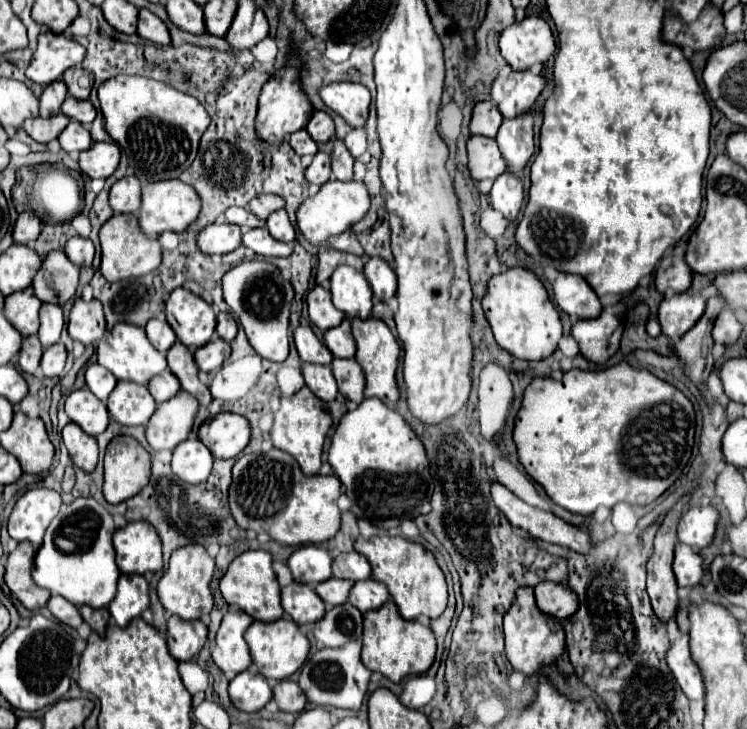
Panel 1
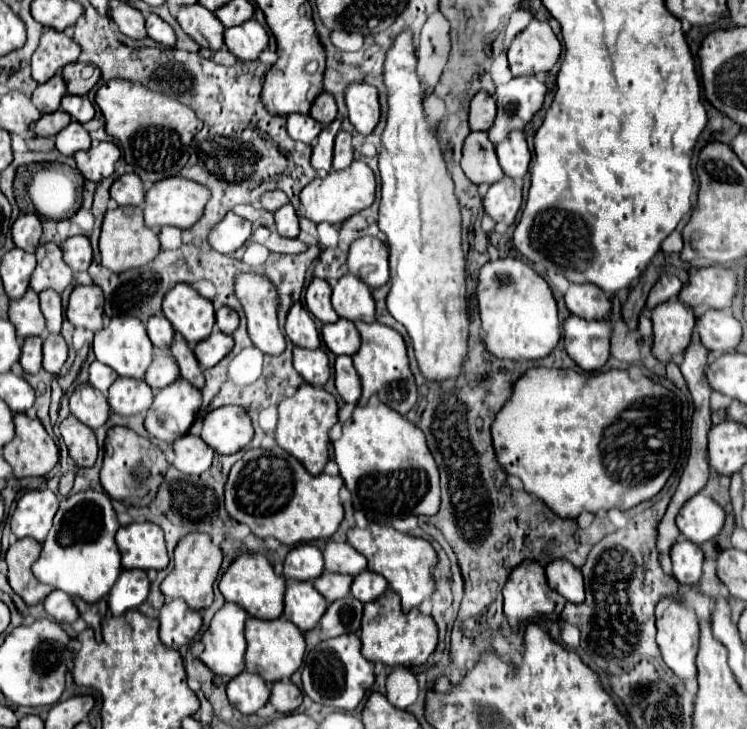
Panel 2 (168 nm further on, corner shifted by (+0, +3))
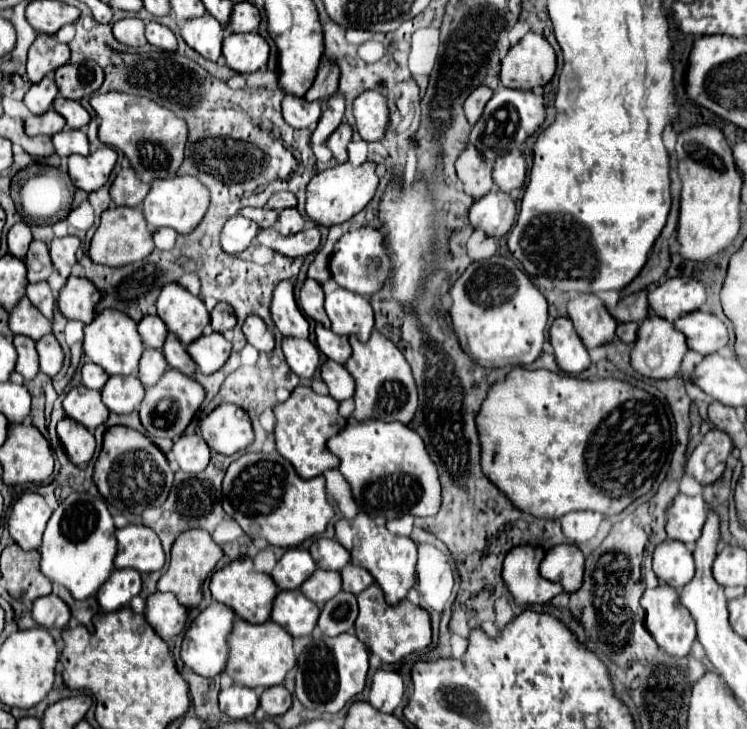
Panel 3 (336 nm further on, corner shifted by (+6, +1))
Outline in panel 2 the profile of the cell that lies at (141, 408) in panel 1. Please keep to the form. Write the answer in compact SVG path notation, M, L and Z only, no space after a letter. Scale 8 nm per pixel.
M117 377L109 387L109 405L117 415L131 417L149 409L153 403L153 391L145 381Z

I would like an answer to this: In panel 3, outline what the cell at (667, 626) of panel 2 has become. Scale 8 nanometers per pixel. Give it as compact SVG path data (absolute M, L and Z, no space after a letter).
M661 583L655 589L647 589L641 597L641 607L645 609L645 625L663 651L675 657L683 657L691 651L691 645L697 637L695 623L691 619L691 613L679 603L679 593L673 587L667 587L665 583Z

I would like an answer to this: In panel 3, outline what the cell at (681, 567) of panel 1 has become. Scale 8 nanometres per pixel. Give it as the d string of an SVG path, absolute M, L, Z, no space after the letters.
M665 539L653 553L653 571L667 585L681 589L695 575L693 555L681 541Z

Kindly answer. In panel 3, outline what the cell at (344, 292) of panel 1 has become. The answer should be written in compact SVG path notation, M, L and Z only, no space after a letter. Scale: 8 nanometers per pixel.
M337 289L325 297L325 311L329 315L333 333L355 335L359 341L369 339L375 319L373 309L365 297Z

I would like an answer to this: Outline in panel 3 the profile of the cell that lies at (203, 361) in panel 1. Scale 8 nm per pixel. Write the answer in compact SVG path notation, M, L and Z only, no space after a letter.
M221 333L201 335L195 343L187 347L187 353L193 357L203 375L211 375L225 365L231 355L231 343Z

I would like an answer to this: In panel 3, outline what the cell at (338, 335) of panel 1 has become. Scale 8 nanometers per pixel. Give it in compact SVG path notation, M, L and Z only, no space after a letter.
M317 323L317 327L315 327L315 335L317 335L317 347L329 359L333 359L337 363L345 363L351 357L351 345L349 345L347 337L335 335L331 329L325 329L321 323Z

